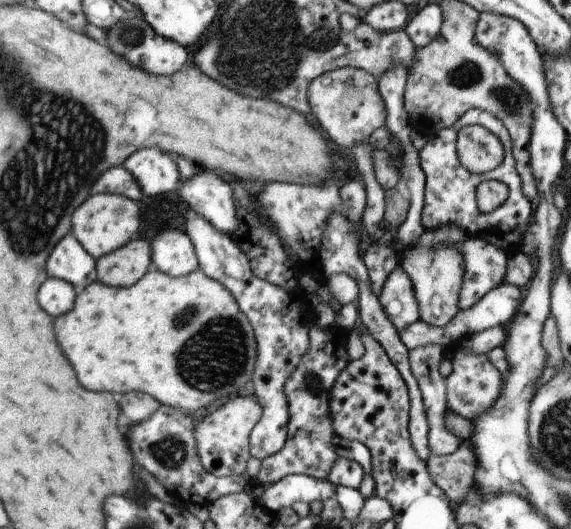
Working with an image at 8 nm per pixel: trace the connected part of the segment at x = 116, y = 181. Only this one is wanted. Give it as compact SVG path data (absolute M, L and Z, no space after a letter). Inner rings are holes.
M125 165L109 169L99 179L99 183L93 185L91 196L101 193L123 194L136 202L141 201L141 197L143 197L143 189L137 183L137 179L133 177L133 173L126 170Z

